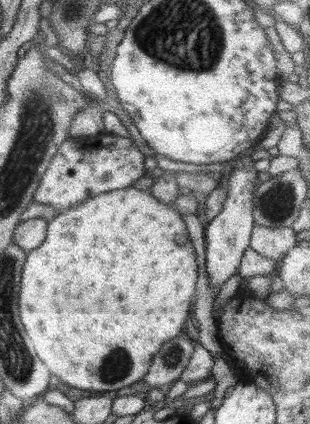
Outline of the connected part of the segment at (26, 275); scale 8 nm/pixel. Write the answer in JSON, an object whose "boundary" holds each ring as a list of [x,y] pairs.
{"boundary":[[[132,186],[97,195],[97,197],[85,201],[81,206],[70,208],[49,221],[43,244],[27,252],[18,297],[21,323],[25,325],[25,331],[35,345],[37,357],[49,367],[49,371],[55,377],[59,377],[65,385],[75,387],[75,389],[83,389],[83,391],[93,389],[93,391],[102,392],[117,391],[127,385],[133,385],[147,375],[151,359],[159,351],[159,347],[165,341],[179,335],[179,331],[189,315],[191,301],[195,297],[199,265],[197,265],[197,256],[188,232],[185,221],[171,206],[162,203],[150,193]]]}

